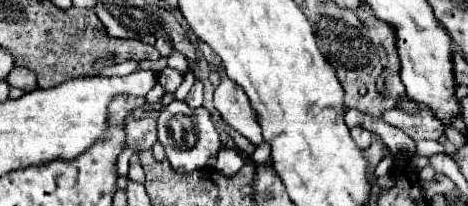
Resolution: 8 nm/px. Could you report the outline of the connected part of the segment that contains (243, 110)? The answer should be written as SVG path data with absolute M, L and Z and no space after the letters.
M216 66L216 72L220 76L220 84L214 90L214 106L220 112L222 120L234 128L236 132L240 132L242 136L246 136L252 144L260 144L262 138L262 130L256 122L256 114L250 108L250 100L244 94L244 90L232 82L222 66Z

